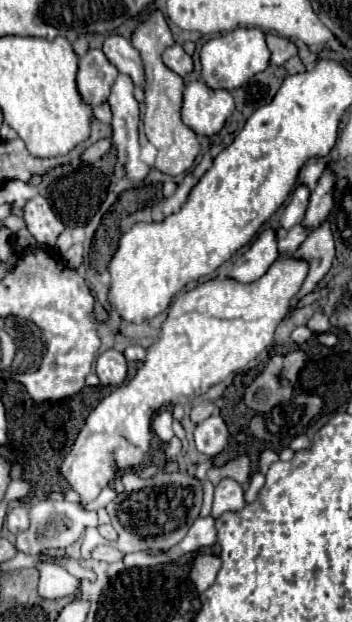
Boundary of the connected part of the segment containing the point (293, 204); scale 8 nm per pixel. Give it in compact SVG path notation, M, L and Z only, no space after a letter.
M300 184L300 186L292 192L292 198L290 198L288 206L284 208L284 214L282 214L282 218L280 218L282 228L288 230L288 228L292 228L294 224L298 224L298 222L304 220L304 212L306 212L306 208L308 208L308 198L310 198L308 186Z

